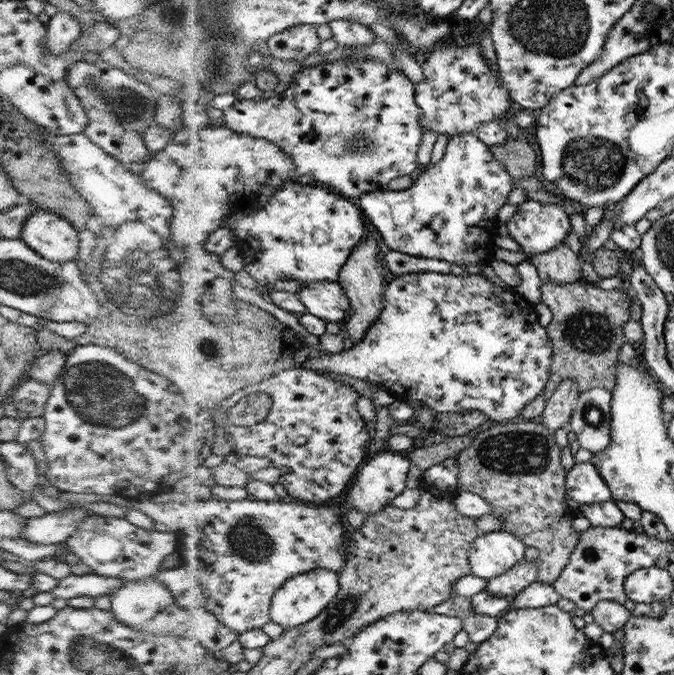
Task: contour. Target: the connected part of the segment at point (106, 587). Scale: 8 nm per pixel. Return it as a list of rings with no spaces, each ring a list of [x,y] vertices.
[[[92,572],[82,576],[71,574],[58,580],[58,584],[51,593],[55,598],[64,598],[64,600],[84,596],[95,598],[112,594],[117,588],[124,586],[125,581],[125,579],[98,576]]]

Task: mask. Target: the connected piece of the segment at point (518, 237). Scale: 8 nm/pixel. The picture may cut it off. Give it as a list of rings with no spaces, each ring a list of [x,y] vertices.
[[[528,200],[517,207],[506,227],[528,260],[564,244],[570,220],[560,206]]]

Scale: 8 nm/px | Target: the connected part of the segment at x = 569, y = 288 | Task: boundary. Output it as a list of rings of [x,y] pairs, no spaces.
[[[542,282],[541,300],[552,312],[552,320],[547,331],[551,335],[554,346],[554,362],[552,364],[550,381],[547,382],[544,394],[547,400],[559,388],[564,378],[576,378],[579,392],[596,387],[607,388],[610,392],[618,385],[618,350],[624,342],[622,326],[630,320],[631,300],[628,293],[621,290],[604,291],[591,283],[576,282],[570,284],[552,284]]]

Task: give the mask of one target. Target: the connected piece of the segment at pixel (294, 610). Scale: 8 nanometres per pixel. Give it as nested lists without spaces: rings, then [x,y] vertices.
[[[320,568],[305,572],[292,578],[275,594],[271,620],[282,624],[287,630],[307,625],[308,622],[318,618],[336,600],[342,588],[340,571]]]

